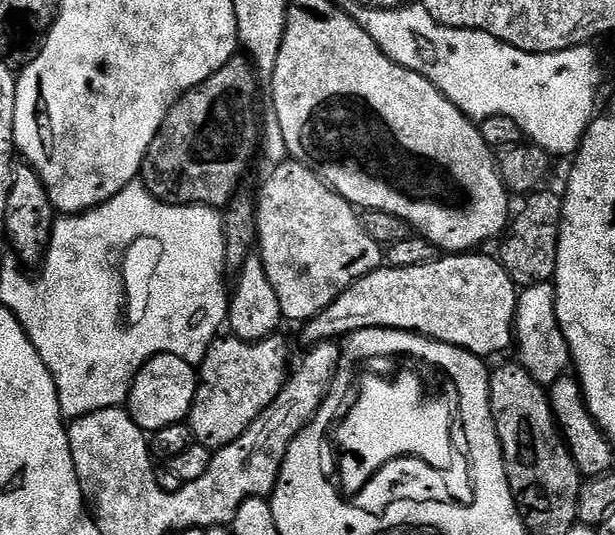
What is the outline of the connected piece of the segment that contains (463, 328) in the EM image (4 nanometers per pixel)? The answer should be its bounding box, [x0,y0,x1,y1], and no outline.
[301,251,519,359]

